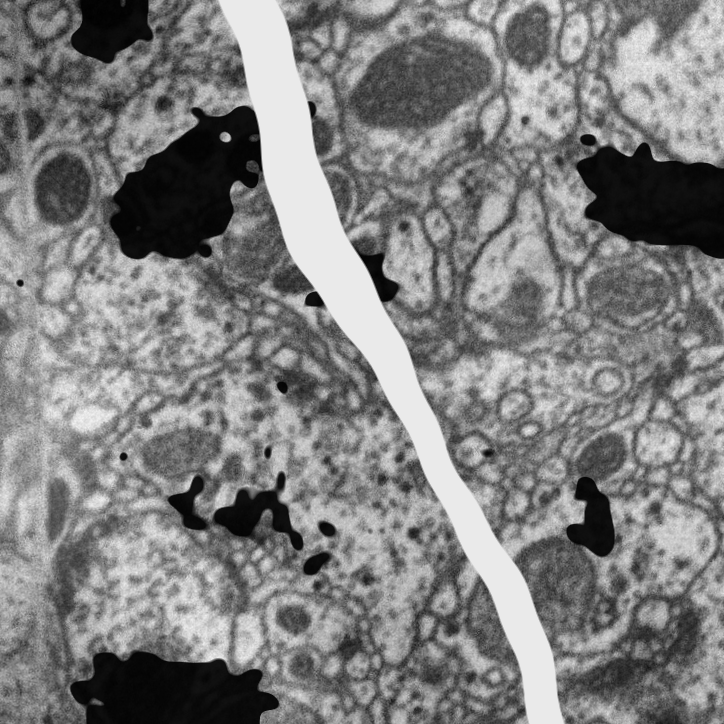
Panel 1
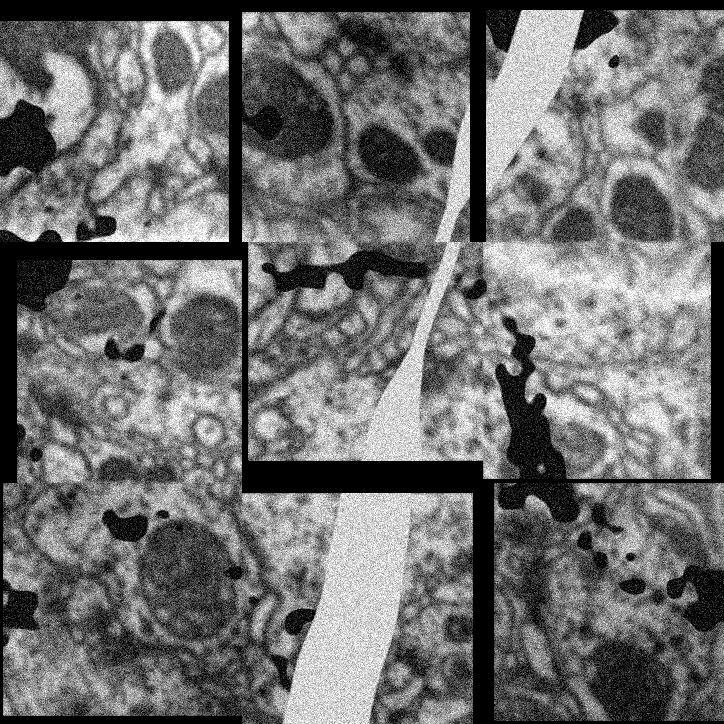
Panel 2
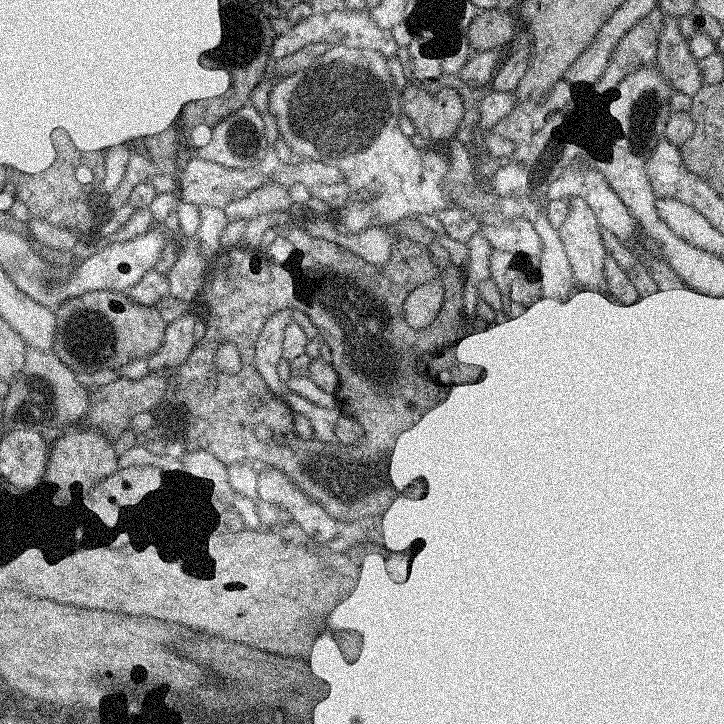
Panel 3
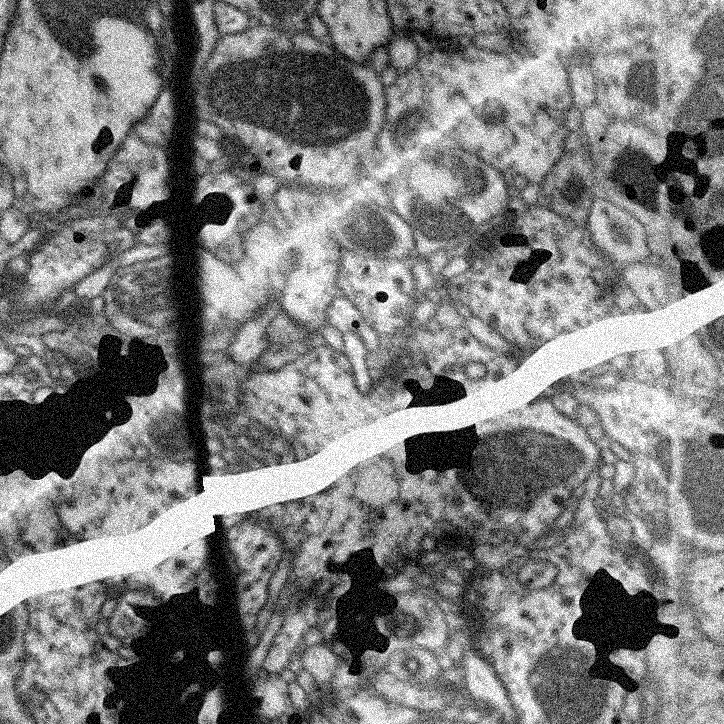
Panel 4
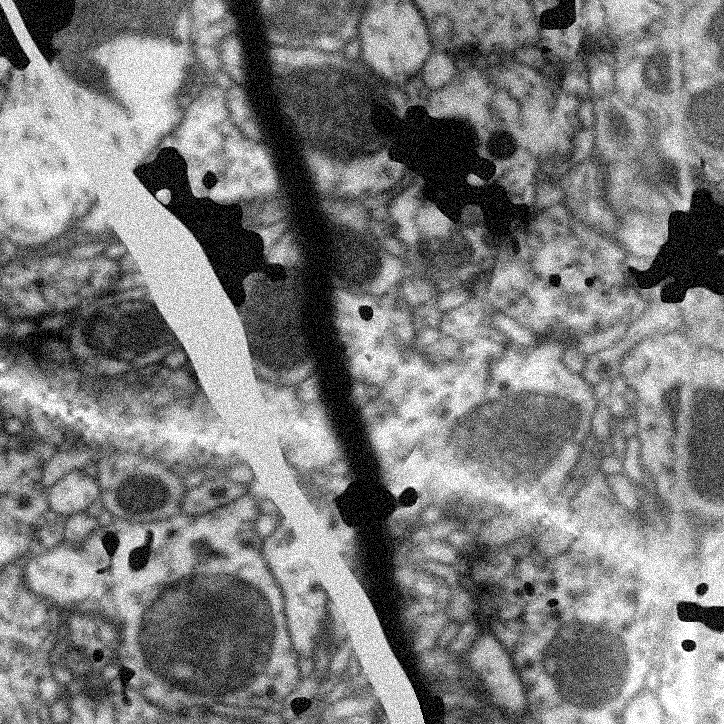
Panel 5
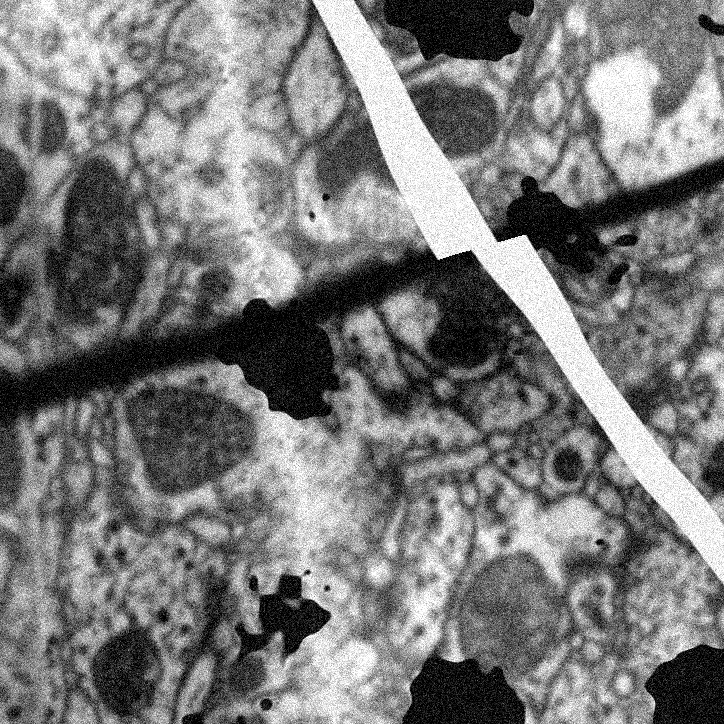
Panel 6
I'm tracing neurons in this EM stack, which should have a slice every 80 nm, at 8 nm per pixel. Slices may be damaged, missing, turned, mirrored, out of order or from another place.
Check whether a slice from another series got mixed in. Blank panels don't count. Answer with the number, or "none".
3

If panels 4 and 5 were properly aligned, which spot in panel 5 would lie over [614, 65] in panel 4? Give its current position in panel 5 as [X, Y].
[630, 58]

